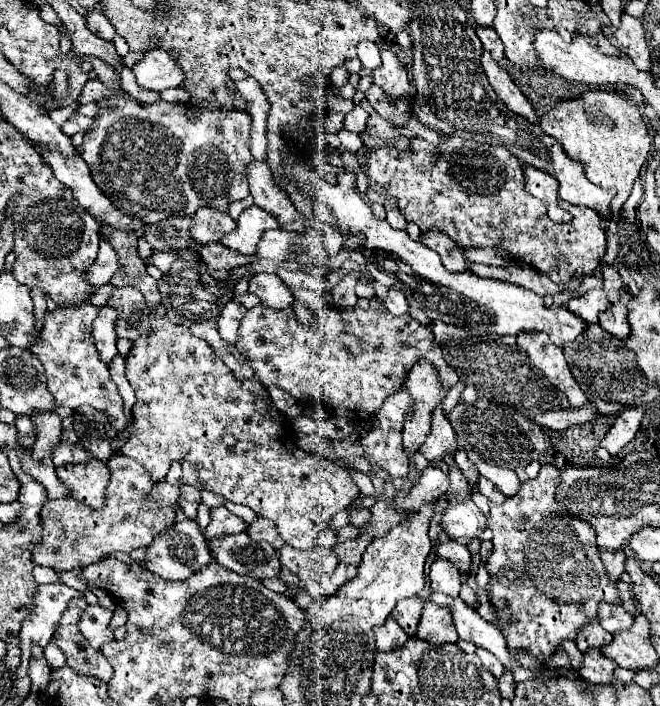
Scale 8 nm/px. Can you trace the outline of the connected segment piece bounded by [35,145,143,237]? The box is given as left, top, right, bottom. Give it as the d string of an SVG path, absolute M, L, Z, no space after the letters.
M35 145L35 149L37 149L37 151L45 157L45 161L51 165L55 177L57 177L63 185L67 185L67 187L73 191L73 195L77 197L79 205L85 207L85 209L89 209L89 213L93 213L93 217L95 217L97 221L107 221L107 223L113 225L113 227L119 227L119 229L125 229L125 231L131 231L131 233L137 233L139 237L143 237L143 233L141 233L143 221L137 221L135 217L129 217L129 215L121 213L121 211L103 195L103 191L101 191L101 189L95 185L95 181L91 179L89 167L87 167L87 163L85 163L81 157L61 157L59 153L49 153L49 149L41 149L39 145Z

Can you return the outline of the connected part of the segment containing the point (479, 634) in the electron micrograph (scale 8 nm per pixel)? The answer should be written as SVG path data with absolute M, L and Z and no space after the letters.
M431 593L431 601L439 607L447 607L451 611L453 625L461 639L473 641L477 647L491 651L509 671L519 665L523 669L531 669L531 671L549 669L547 665L537 665L537 661L533 661L533 657L529 657L529 653L521 653L521 657L515 657L515 653L509 653L509 649L505 645L505 637L501 637L499 629L495 625L487 623L485 619L481 619L481 615L471 605L467 605L461 597L449 597L445 593Z

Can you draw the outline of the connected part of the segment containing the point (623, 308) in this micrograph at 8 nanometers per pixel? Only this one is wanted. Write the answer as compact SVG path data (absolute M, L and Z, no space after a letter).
M623 289L621 299L617 303L609 305L599 317L601 329L609 331L611 335L615 335L619 339L629 337L629 321L627 321L627 303L629 303L629 299L631 299L631 295Z

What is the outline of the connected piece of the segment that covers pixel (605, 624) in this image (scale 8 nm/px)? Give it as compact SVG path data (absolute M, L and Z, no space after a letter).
M601 603L599 605L599 623L605 631L615 633L617 629L627 629L633 623L633 615L627 613L623 607L613 605L611 603Z

